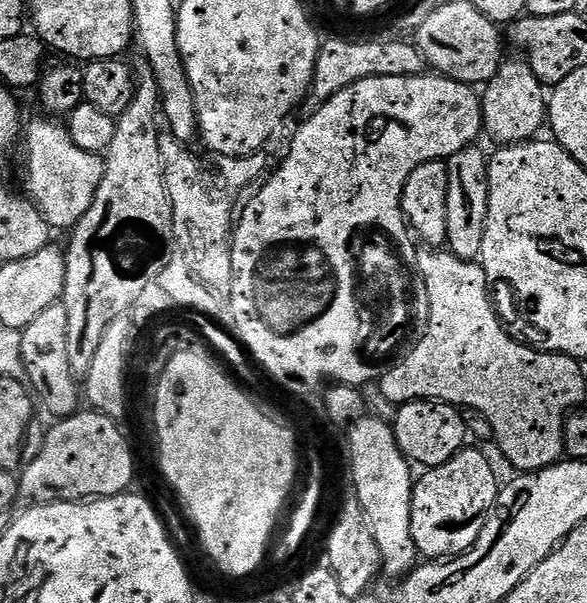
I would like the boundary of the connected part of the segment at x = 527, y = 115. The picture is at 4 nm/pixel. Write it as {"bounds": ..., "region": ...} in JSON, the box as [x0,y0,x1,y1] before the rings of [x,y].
{"bounds":[481,57,547,146],"region":[[[516,57],[501,63],[497,72],[486,82],[481,92],[483,132],[497,146],[512,146],[516,142],[529,142],[547,122],[547,94],[545,86],[530,69],[527,60]]]}

